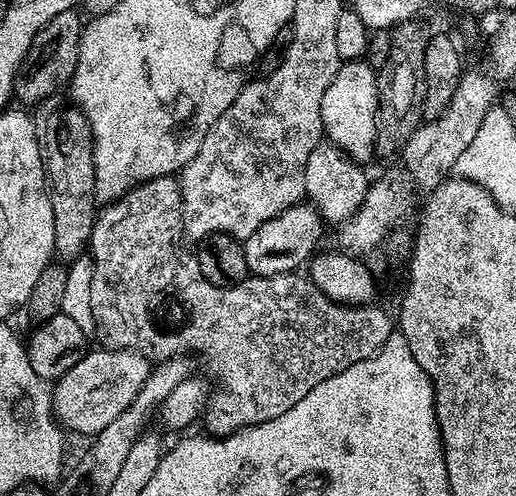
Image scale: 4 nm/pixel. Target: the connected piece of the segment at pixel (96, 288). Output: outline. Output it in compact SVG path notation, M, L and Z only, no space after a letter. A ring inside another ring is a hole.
M154 176L151 180L146 180L144 184L136 184L124 196L112 199L108 204L111 205L104 212L102 209L96 215L95 225L91 231L89 241L89 255L91 261L95 263L93 266L93 282L89 286L89 306L93 306L93 318L95 319L97 333L99 332L100 338L103 339L102 343L112 350L116 348L134 349L146 338L147 327L150 324L176 324L179 327L179 333L175 336L175 344L179 347L176 349L180 353L196 354L195 352L200 352L201 355L208 356L211 360L227 360L224 364L215 364L211 368L212 374L223 383L223 392L212 391L205 409L206 431L216 437L229 436L233 432L238 432L241 428L248 428L261 422L269 422L273 418L285 414L285 410L297 406L297 402L301 402L301 398L305 398L305 394L309 394L309 390L313 390L313 386L333 378L333 374L345 370L350 364L356 364L365 358L376 356L393 334L393 320L392 317L391 320L387 317L385 309L375 308L374 303L340 304L338 300L331 300L321 290L317 290L314 282L298 271L277 274L276 276L251 276L228 288L213 286L213 282L209 282L205 278L205 274L201 274L198 255L192 249L190 252L186 248L189 240L183 231L183 195L179 189L178 179L175 176Z

